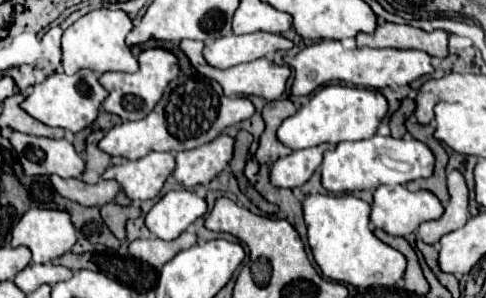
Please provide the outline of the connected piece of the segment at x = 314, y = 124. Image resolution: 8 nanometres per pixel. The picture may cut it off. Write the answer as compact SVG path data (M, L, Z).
M331 84L331 86L319 88L307 106L303 106L295 116L287 118L279 126L277 138L291 150L311 148L323 142L339 144L343 140L365 140L375 134L385 114L387 114L387 100L381 92L367 90L367 88L355 88L355 86Z

